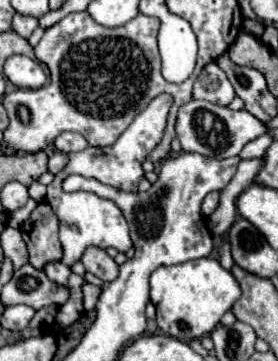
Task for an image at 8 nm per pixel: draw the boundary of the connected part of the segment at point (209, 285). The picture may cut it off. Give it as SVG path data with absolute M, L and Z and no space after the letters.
M214 258L190 260L174 266L160 266L150 278L150 298L156 306L158 326L178 340L192 340L210 334L224 312L240 298L240 286L236 278L220 266Z

